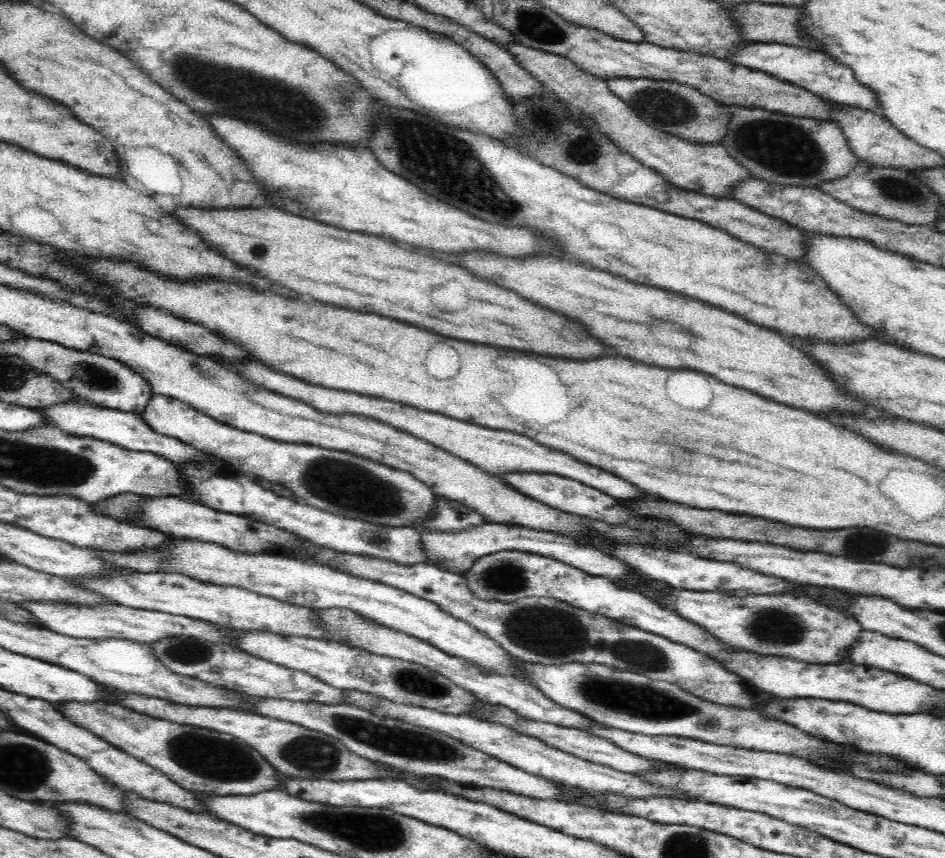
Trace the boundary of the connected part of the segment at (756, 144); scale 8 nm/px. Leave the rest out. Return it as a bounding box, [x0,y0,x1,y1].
[717,105,858,187]

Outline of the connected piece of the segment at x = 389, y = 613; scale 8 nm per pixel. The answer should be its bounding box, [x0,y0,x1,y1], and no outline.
[95,539,535,686]

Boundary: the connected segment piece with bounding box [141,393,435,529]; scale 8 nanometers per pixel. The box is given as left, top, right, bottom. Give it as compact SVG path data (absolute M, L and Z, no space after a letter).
M151 393L150 400L141 414L146 424L158 434L171 436L189 444L203 452L210 453L233 466L241 474L256 474L260 478L286 486L297 496L299 501L313 508L321 509L342 517L364 520L368 523L385 525L386 527L419 527L431 516L431 504L434 503L434 492L429 485L423 484L416 476L402 469L392 468L386 464L376 464L363 456L354 456L350 452L330 450L314 444L296 444L280 442L244 432L230 425L197 411L187 403L166 395Z

